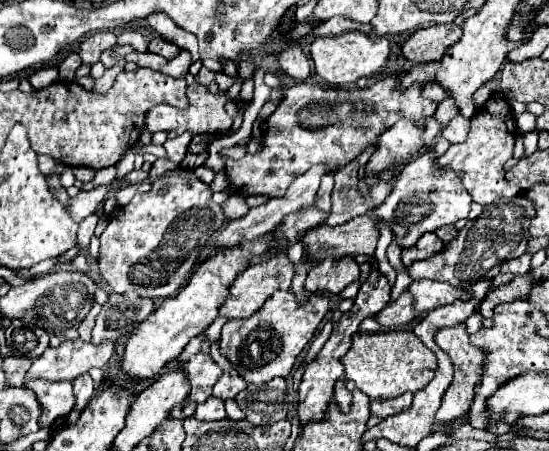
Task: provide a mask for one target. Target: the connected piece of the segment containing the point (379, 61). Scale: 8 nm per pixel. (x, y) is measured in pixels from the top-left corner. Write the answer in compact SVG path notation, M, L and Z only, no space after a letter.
M344 32L340 36L318 36L310 46L310 58L314 60L314 70L326 82L334 86L354 84L358 78L370 78L376 74L390 56L390 42L382 36L376 38L374 34L364 32Z

